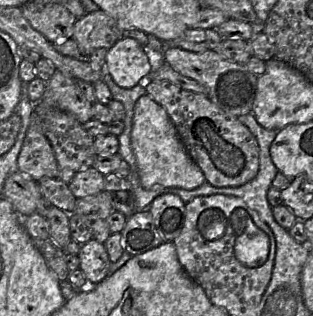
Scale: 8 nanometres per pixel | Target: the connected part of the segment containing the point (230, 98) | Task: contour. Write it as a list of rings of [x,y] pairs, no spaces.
[[[166,47],[164,49],[164,61],[183,76],[194,79],[202,84],[206,88],[208,98],[226,113],[233,116],[243,116],[252,113],[258,76],[250,72],[245,64],[234,62],[217,53],[215,50],[191,52],[175,47]]]

